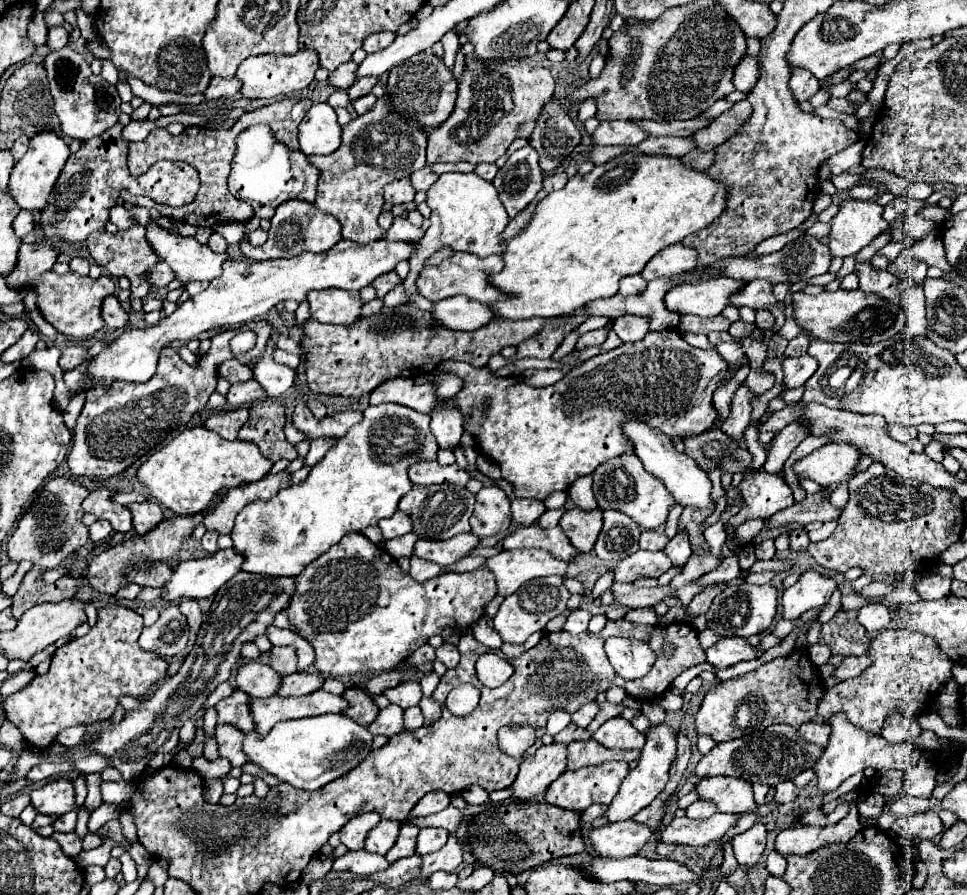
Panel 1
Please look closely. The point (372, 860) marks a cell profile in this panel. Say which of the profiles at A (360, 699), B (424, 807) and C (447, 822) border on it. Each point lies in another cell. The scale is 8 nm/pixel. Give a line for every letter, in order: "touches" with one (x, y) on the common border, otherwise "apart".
A: apart
B: apart
C: apart

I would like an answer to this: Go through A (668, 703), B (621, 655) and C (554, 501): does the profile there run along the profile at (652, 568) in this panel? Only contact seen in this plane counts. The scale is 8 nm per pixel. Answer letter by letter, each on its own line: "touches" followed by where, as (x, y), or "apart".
A: apart
B: apart
C: apart

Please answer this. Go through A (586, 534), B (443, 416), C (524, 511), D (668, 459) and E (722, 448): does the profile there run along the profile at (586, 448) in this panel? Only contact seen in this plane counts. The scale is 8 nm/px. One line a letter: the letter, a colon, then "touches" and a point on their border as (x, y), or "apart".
A: apart
B: touches (460, 411)
C: touches (531, 498)
D: touches (644, 423)
E: touches (697, 433)

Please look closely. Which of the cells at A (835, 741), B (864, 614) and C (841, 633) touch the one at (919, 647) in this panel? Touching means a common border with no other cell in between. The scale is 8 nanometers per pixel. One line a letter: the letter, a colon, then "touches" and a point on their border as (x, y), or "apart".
A: touches (852, 722)
B: touches (880, 632)
C: touches (869, 644)

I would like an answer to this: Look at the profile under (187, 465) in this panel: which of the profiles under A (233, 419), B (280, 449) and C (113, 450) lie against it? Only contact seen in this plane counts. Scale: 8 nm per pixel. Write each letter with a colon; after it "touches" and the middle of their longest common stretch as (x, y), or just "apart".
A: touches (218, 434)
B: touches (257, 446)
C: touches (171, 435)

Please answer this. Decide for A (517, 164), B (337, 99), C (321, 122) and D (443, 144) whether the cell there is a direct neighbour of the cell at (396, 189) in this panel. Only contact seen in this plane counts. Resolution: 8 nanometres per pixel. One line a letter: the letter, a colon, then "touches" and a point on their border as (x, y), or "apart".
A: apart
B: apart
C: apart
D: apart

